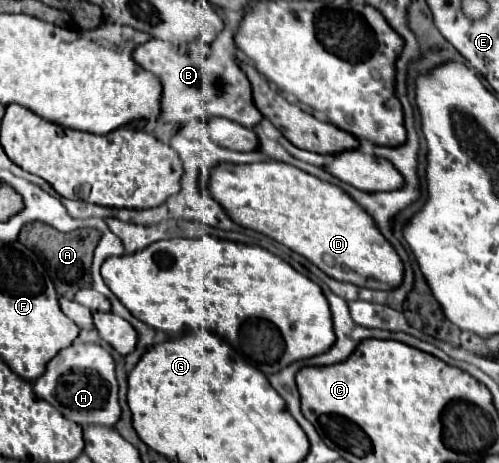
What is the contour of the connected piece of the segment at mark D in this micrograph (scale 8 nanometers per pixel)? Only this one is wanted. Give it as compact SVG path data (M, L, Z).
M278 160L256 164L220 162L214 168L210 168L210 176L206 182L202 182L202 188L224 208L230 220L288 246L290 250L302 254L322 272L326 272L332 278L338 278L340 282L352 282L374 290L390 290L396 288L402 280L402 260L392 248L392 244L380 234L370 216L342 188L330 182L322 182L320 178L292 164Z

